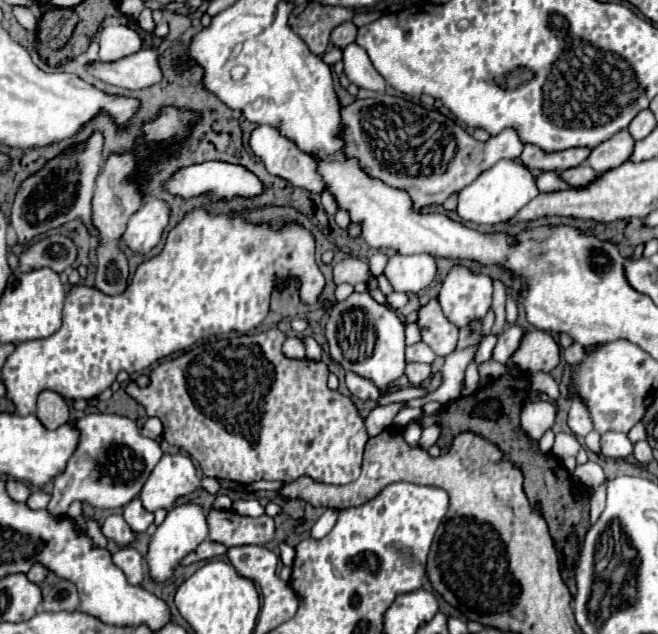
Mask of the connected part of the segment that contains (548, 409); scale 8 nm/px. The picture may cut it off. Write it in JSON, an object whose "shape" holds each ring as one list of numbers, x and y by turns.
{"shape":[[549,401,529,403,521,411,521,427,535,441,539,441,541,435,547,429,551,429,553,421,555,421,555,407]]}

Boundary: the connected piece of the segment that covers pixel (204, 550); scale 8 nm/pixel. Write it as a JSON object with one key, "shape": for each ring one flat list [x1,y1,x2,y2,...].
{"shape":[[203,541,197,551,189,553,181,565,191,565,195,561,203,561,203,559,211,559,211,557,219,557,219,555,225,555,227,553,227,547,221,545,221,543,213,543,213,541]]}

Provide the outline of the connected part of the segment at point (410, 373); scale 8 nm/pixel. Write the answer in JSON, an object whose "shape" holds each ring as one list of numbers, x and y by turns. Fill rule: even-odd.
{"shape":[[407,363,407,369,405,369,411,385,419,387,419,385,425,385,425,381,431,379,431,365,425,365,425,363]]}

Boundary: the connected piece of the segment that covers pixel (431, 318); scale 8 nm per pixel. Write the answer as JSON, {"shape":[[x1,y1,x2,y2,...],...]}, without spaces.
{"shape":[[431,299,427,305,419,309,417,325,421,327,423,341,435,351,435,355,447,357,449,353,455,351,459,331,455,329,455,325,447,321,437,299]]}

